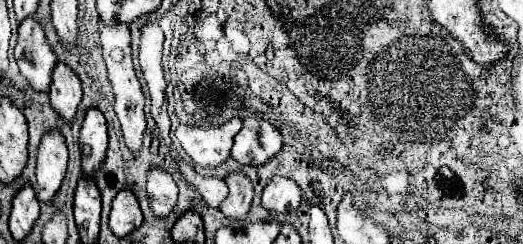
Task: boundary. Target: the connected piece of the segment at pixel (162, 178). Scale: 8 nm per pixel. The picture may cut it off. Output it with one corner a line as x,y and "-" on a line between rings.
152,168
148,172
146,188
148,188
148,198
150,198
150,208
156,214
156,218
168,218
178,198
178,188
172,176
160,168

